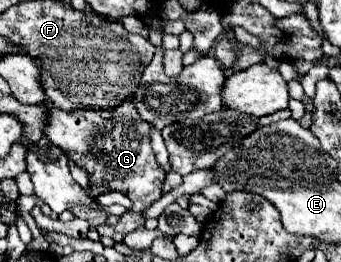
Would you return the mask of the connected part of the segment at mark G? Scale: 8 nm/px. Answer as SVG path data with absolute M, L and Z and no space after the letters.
M45 101L43 103L45 109L47 109L47 127L45 127L45 137L55 143L57 147L61 147L69 157L71 161L85 169L87 175L89 175L89 187L91 191L87 193L91 199L95 199L97 195L101 193L107 193L107 191L119 191L123 195L127 195L131 199L131 209L119 217L119 221L115 225L99 225L97 231L99 235L107 235L111 237L113 241L123 241L123 237L139 227L145 225L145 217L143 213L163 195L161 193L161 185L163 185L163 179L165 179L165 173L163 169L157 165L157 159L153 155L153 149L151 149L151 141L149 141L149 123L145 123L139 115L137 115L137 109L133 103L125 101L121 103L119 107L113 107L113 109L107 109L107 111L91 111L91 109L73 109L73 111L63 111L59 107L55 107L51 101Z

